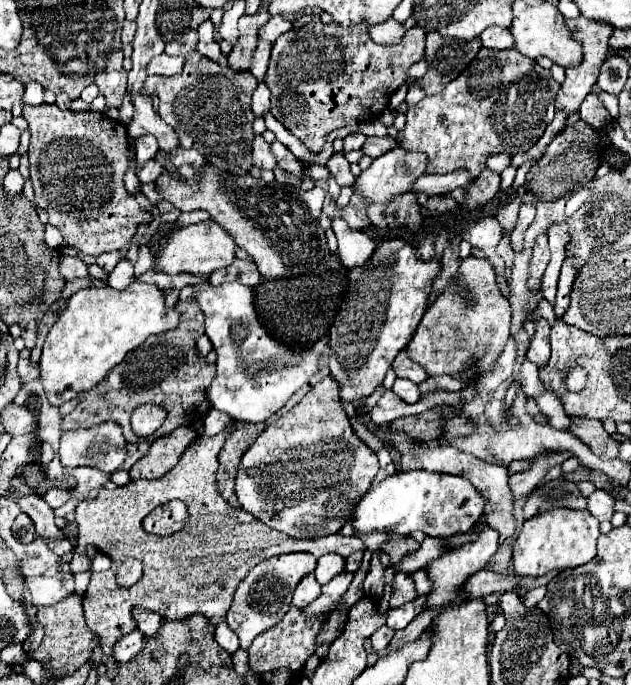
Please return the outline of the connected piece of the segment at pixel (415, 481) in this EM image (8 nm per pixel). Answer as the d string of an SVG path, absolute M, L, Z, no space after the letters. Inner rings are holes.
M405 470L387 476L379 484L371 486L351 512L353 530L359 534L367 532L389 532L411 536L421 530L427 536L445 538L455 532L467 532L483 516L483 496L463 476L439 474L427 470Z

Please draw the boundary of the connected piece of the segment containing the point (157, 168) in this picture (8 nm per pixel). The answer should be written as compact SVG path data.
M151 158L149 162L145 162L145 166L141 168L141 172L139 172L137 176L139 176L141 182L155 182L155 180L165 172L165 170L167 170L167 168L165 168L159 160Z

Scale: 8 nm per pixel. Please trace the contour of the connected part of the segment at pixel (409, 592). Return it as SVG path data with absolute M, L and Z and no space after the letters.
M397 574L395 582L393 582L393 594L391 594L389 606L399 608L399 606L403 606L407 602L413 602L415 598L419 598L419 594L415 592L411 576L409 574Z

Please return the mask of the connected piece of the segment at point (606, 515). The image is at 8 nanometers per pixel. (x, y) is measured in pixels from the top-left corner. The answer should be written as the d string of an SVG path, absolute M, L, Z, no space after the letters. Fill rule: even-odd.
M597 490L593 492L589 498L589 512L599 520L599 522L605 522L605 520L611 520L613 516L613 504L615 504L615 498L603 490Z

